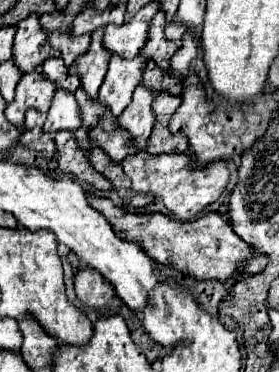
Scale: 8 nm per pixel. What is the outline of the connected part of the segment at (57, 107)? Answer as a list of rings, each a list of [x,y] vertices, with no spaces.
[[[56,89],[52,107],[48,111],[48,119],[44,123],[46,133],[56,133],[60,129],[76,131],[80,127],[80,107],[70,91]]]

